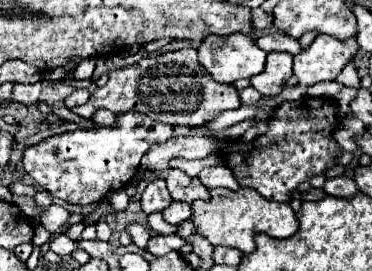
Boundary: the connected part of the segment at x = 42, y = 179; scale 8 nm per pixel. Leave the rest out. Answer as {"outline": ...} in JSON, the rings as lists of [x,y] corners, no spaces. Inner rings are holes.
{"outline":[[[141,112],[117,116],[115,128],[75,130],[51,136],[23,150],[25,172],[55,198],[69,204],[97,204],[111,192],[127,188],[139,170],[143,154],[153,144],[161,144],[173,136],[169,124],[161,124]]]}

